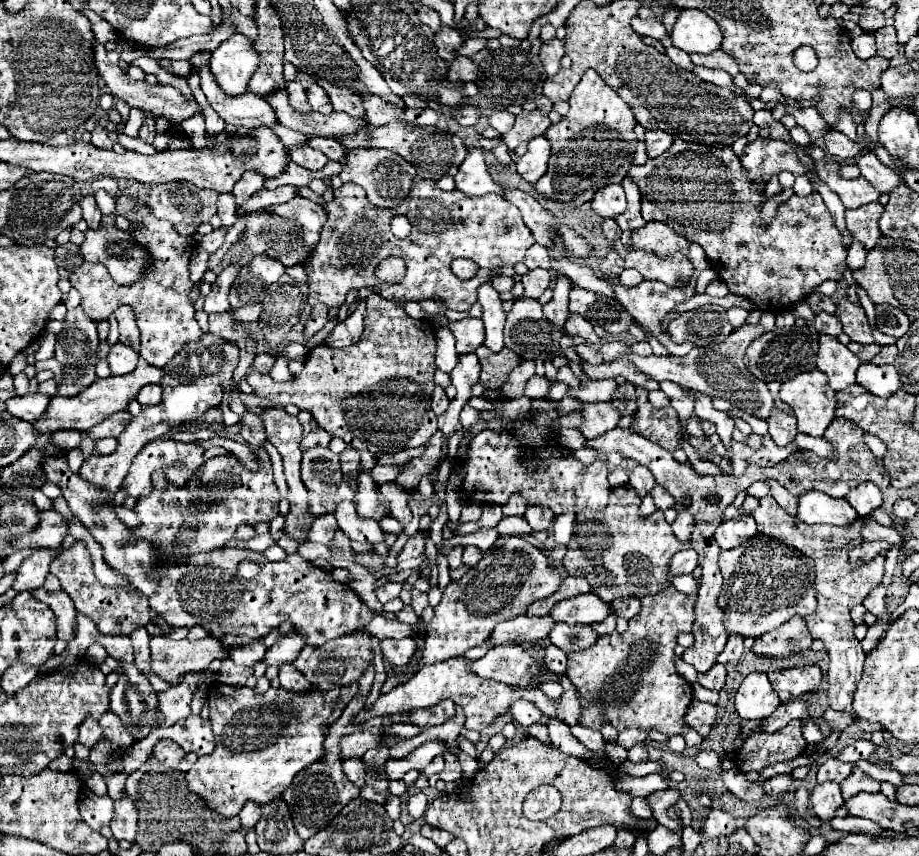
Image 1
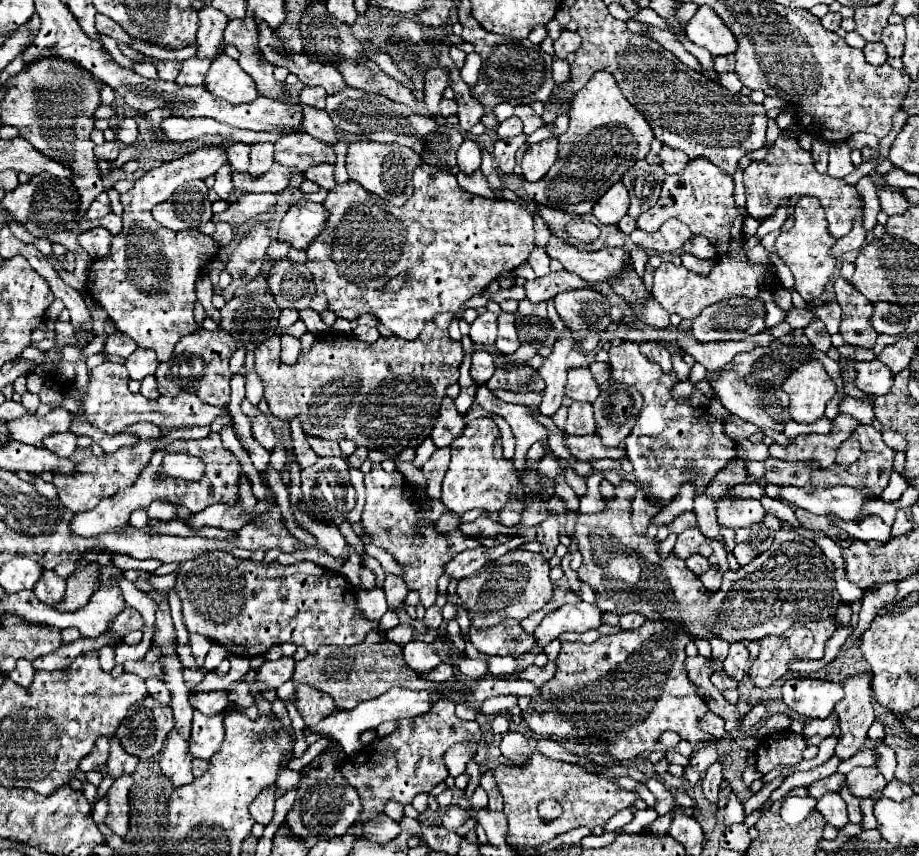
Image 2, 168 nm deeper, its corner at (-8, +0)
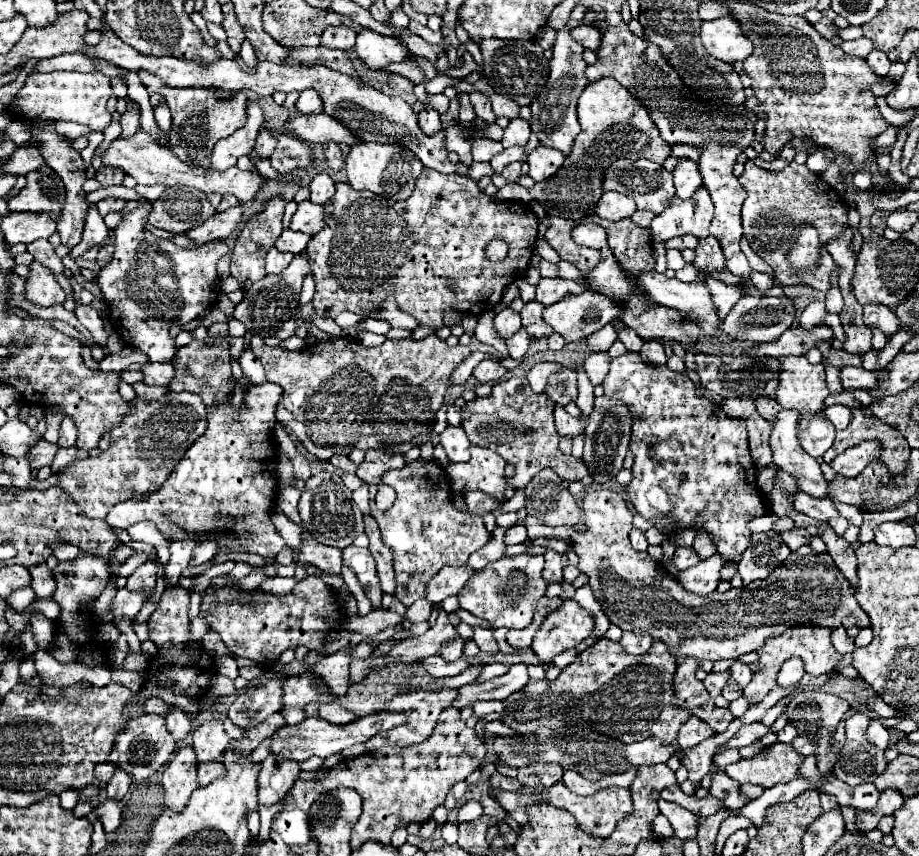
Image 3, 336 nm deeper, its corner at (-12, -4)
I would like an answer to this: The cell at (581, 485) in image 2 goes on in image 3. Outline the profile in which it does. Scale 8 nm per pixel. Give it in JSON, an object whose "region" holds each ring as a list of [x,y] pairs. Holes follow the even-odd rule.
{"region":[[[589,489],[583,500],[583,523],[585,531],[576,531],[573,526],[551,527],[537,517],[527,516],[525,525],[529,539],[539,537],[561,538],[575,541],[575,553],[579,555],[579,571],[589,575],[589,585],[599,599],[607,619],[627,631],[649,631],[653,639],[661,639],[667,649],[677,657],[695,657],[695,659],[737,659],[743,653],[757,651],[769,637],[775,637],[789,627],[795,625],[823,625],[823,627],[839,627],[841,621],[849,615],[859,617],[859,627],[869,627],[867,613],[859,607],[857,599],[851,595],[853,587],[843,577],[835,561],[829,553],[817,553],[809,545],[801,545],[797,551],[791,551],[791,555],[777,567],[777,571],[771,571],[767,579],[759,579],[751,585],[745,585],[741,589],[729,589],[727,593],[715,593],[711,597],[699,597],[691,595],[691,591],[683,591],[679,583],[675,583],[675,577],[671,577],[657,561],[651,559],[649,553],[635,551],[629,543],[629,531],[633,515],[627,507],[627,501],[623,499],[623,493],[611,491],[611,489]]]}

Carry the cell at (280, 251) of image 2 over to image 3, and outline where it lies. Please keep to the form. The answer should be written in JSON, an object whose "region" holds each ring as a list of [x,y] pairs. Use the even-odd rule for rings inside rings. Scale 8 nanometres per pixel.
{"region":[[[285,229],[281,233],[281,237],[275,241],[275,247],[279,251],[289,251],[289,253],[301,253],[305,251],[305,245],[309,243],[311,235],[305,235],[305,233],[295,233],[291,229]]]}

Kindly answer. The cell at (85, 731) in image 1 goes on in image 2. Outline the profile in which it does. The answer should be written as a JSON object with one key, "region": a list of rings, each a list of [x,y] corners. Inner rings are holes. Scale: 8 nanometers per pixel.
{"region":[[[99,737],[97,743],[95,743],[95,749],[91,751],[91,755],[87,755],[83,761],[81,761],[81,771],[95,771],[95,769],[101,769],[105,763],[107,763],[107,755],[109,755],[109,739],[107,737]]]}

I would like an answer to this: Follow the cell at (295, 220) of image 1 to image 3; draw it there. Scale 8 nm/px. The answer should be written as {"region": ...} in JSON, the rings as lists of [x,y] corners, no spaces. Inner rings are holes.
{"region":[[[303,201],[303,203],[299,203],[295,215],[291,217],[289,229],[291,231],[301,231],[301,233],[307,233],[307,235],[315,235],[323,227],[323,219],[325,219],[323,205]]]}

